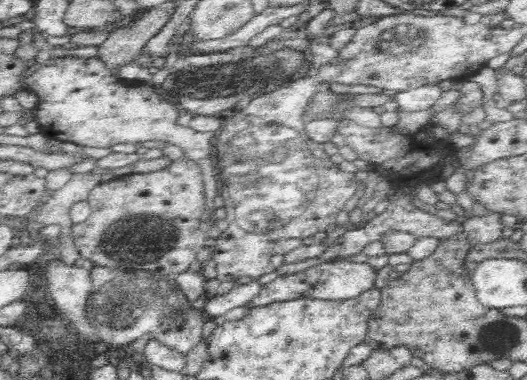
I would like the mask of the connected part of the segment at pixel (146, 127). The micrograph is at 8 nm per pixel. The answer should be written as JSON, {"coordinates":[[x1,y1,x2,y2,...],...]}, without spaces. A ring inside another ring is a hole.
{"coordinates":[[52,55,52,60,36,66,24,79,23,84,26,90,38,96,38,105,34,109,34,114,42,136,61,137,79,145,102,148,114,144,148,142,148,140,179,146,182,149,182,157,195,162,202,169,205,201,218,200,214,162,210,157,212,138,216,132,196,133,188,126,177,125,177,117,181,113,170,102,162,100,156,90,148,87,140,88,136,83,127,83,111,76,110,70,96,56,84,60,78,57,53,58]]}

